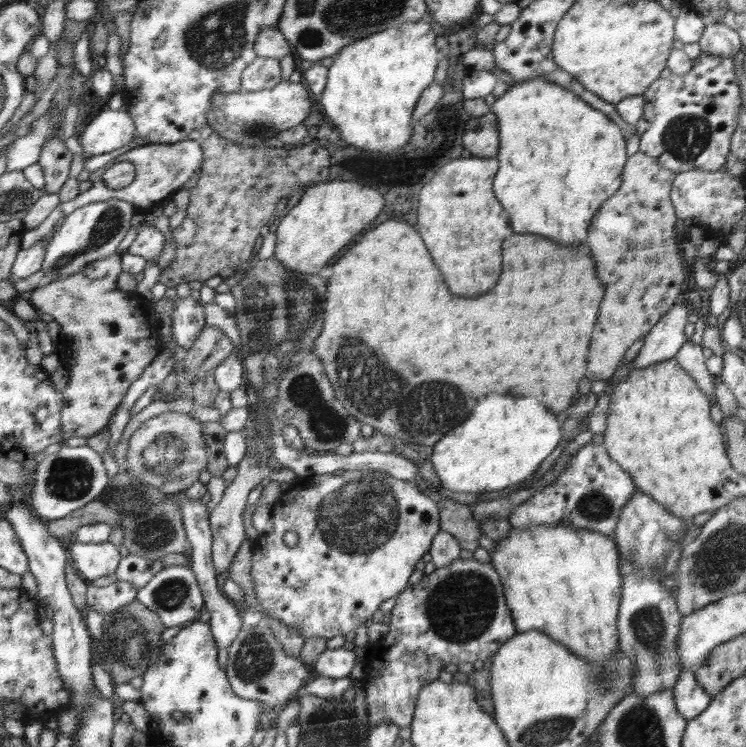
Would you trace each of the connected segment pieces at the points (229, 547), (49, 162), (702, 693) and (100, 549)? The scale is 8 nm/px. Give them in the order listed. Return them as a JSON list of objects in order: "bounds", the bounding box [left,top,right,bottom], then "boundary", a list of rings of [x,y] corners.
[{"bounds":[208,455,271,580],"boundary":[[[245,455],[237,466],[236,477],[224,489],[221,502],[212,510],[208,517],[213,536],[211,546],[213,565],[221,580],[225,577],[226,571],[235,559],[235,554],[247,537],[244,531],[244,523],[242,522],[242,513],[247,506],[248,495],[252,492],[252,488],[256,488],[261,480],[266,478],[271,471],[266,465],[261,465],[261,462],[254,455]]]},{"bounds":[40,133,74,194],"boundary":[[[62,133],[55,136],[51,142],[44,147],[40,164],[44,166],[46,173],[45,194],[61,192],[72,174],[72,162],[74,154],[70,152]]]},{"bounds":[672,672,711,722],"boundary":[[[682,672],[672,692],[679,712],[687,718],[688,722],[696,719],[696,716],[706,711],[711,705],[710,694],[696,680],[694,672]]]},{"bounds":[71,542,125,582],"boundary":[[[112,542],[73,544],[71,554],[81,574],[90,582],[102,576],[114,574],[121,565],[125,551]]]}]

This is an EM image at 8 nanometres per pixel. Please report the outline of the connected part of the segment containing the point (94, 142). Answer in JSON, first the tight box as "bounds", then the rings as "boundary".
{"bounds":[80,107,137,156],"boundary":[[[126,107],[119,110],[105,108],[82,132],[80,143],[87,156],[106,154],[107,152],[123,151],[123,146],[135,140],[137,128],[134,118],[130,116]]]}

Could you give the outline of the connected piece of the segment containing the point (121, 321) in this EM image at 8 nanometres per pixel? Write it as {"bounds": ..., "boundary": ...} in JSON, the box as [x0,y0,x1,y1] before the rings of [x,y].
{"bounds":[29,254,166,441],"boundary":[[[112,254],[104,260],[98,260],[84,268],[84,272],[58,280],[46,287],[40,287],[29,298],[39,313],[46,313],[61,325],[60,336],[64,342],[72,344],[70,354],[62,359],[70,371],[70,381],[65,388],[65,407],[63,410],[63,433],[65,441],[85,436],[91,439],[112,424],[112,418],[124,398],[128,396],[130,386],[142,378],[142,374],[152,366],[152,362],[166,350],[162,346],[163,333],[158,313],[152,311],[144,296],[128,296],[129,292],[119,288],[120,276],[124,275],[123,254]]]}

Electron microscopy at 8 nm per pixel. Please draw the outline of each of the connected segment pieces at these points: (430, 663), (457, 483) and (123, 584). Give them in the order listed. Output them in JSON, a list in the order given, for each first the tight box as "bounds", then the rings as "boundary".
[{"bounds":[362,557,516,730],"boundary":[[[458,557],[448,566],[436,569],[422,577],[420,582],[408,587],[396,598],[392,609],[389,631],[375,645],[372,656],[366,661],[366,672],[362,680],[365,691],[368,721],[372,730],[382,723],[392,723],[400,728],[412,724],[416,700],[424,686],[438,680],[445,664],[473,665],[476,660],[494,656],[510,636],[516,634],[515,621],[506,601],[502,578],[491,563],[479,562],[474,558]]]},{"bounds":[433,394,562,495],"boundary":[[[488,394],[484,400],[478,400],[472,416],[456,432],[448,432],[433,446],[433,467],[442,488],[479,495],[503,490],[528,478],[562,438],[560,420],[536,396]]]},{"bounds":[87,581,139,614],"boundary":[[[119,581],[105,587],[91,585],[87,599],[89,606],[106,614],[138,601],[139,589],[133,582],[128,581]]]}]

